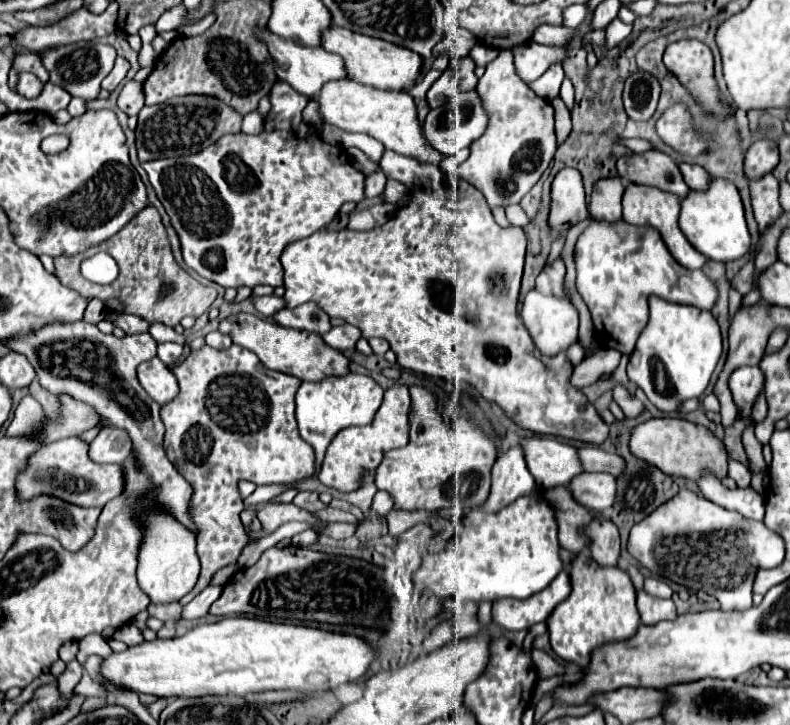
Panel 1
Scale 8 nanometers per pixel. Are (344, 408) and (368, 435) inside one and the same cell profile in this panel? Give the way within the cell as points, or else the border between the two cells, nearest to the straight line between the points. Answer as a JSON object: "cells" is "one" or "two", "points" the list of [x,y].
{"cells":"two","points":[[317,481],[331,440],[345,428],[363,427],[371,424],[383,403],[384,391]]}

